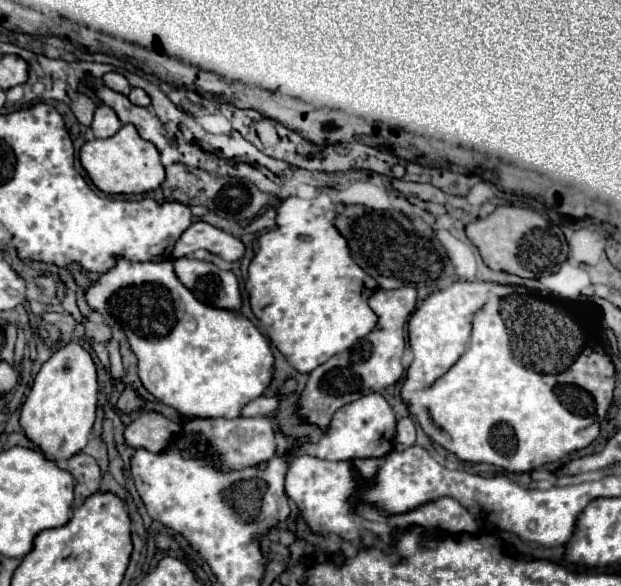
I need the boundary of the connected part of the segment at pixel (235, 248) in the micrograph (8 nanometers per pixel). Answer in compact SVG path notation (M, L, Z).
M205 221L193 223L175 243L173 257L191 255L197 249L207 249L225 261L237 261L245 253L245 245L231 233L225 233Z

